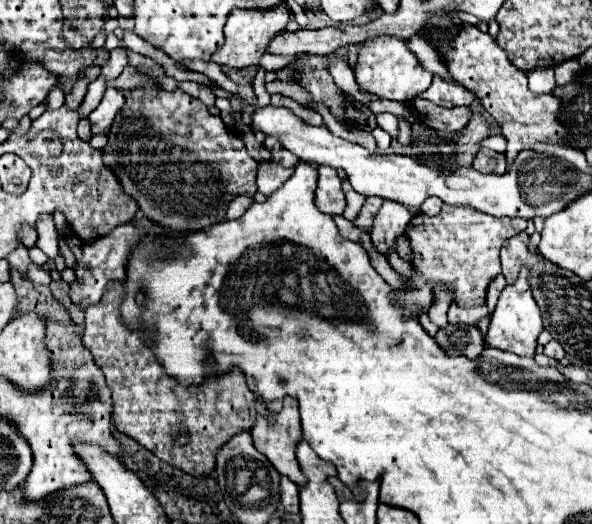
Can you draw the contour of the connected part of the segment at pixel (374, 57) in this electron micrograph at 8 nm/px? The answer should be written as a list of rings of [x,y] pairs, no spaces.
[[[374,37],[362,43],[358,51],[354,75],[360,91],[392,101],[412,101],[416,95],[428,89],[432,81],[432,73],[422,69],[422,65],[416,61],[416,55],[410,53],[406,41],[396,37]]]

